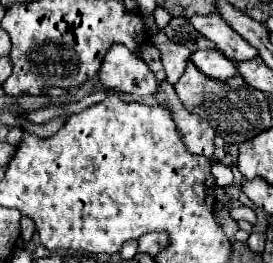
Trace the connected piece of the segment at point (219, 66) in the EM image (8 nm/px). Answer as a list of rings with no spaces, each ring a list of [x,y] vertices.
[[[204,49],[192,55],[194,65],[212,79],[228,79],[236,75],[236,65],[218,49]]]

